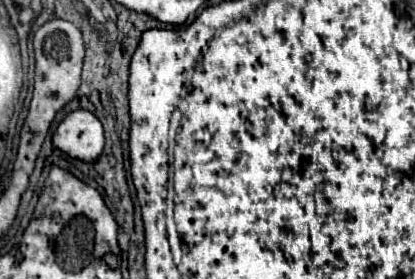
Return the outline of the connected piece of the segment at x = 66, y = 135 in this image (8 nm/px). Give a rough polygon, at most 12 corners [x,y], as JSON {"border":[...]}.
{"border":[[80,108],[58,124],[52,142],[72,158],[94,162],[104,130]]}

